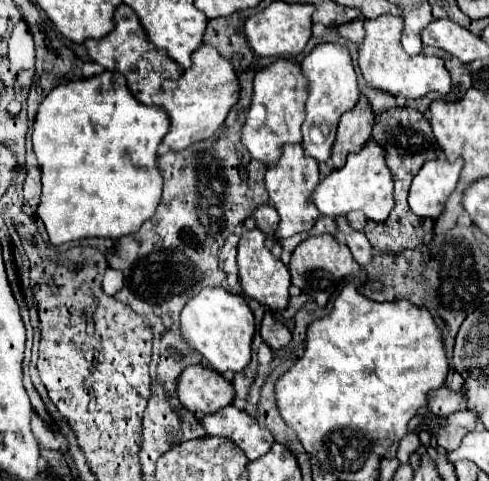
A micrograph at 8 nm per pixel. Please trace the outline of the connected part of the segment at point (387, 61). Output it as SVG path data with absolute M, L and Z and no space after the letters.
M380 17L364 21L366 37L358 49L358 67L372 89L380 89L394 97L406 97L406 99L418 99L424 97L430 91L448 93L450 91L450 75L444 67L444 61L440 57L426 57L416 55L410 57L400 47L400 33L402 33L404 21L400 17Z

